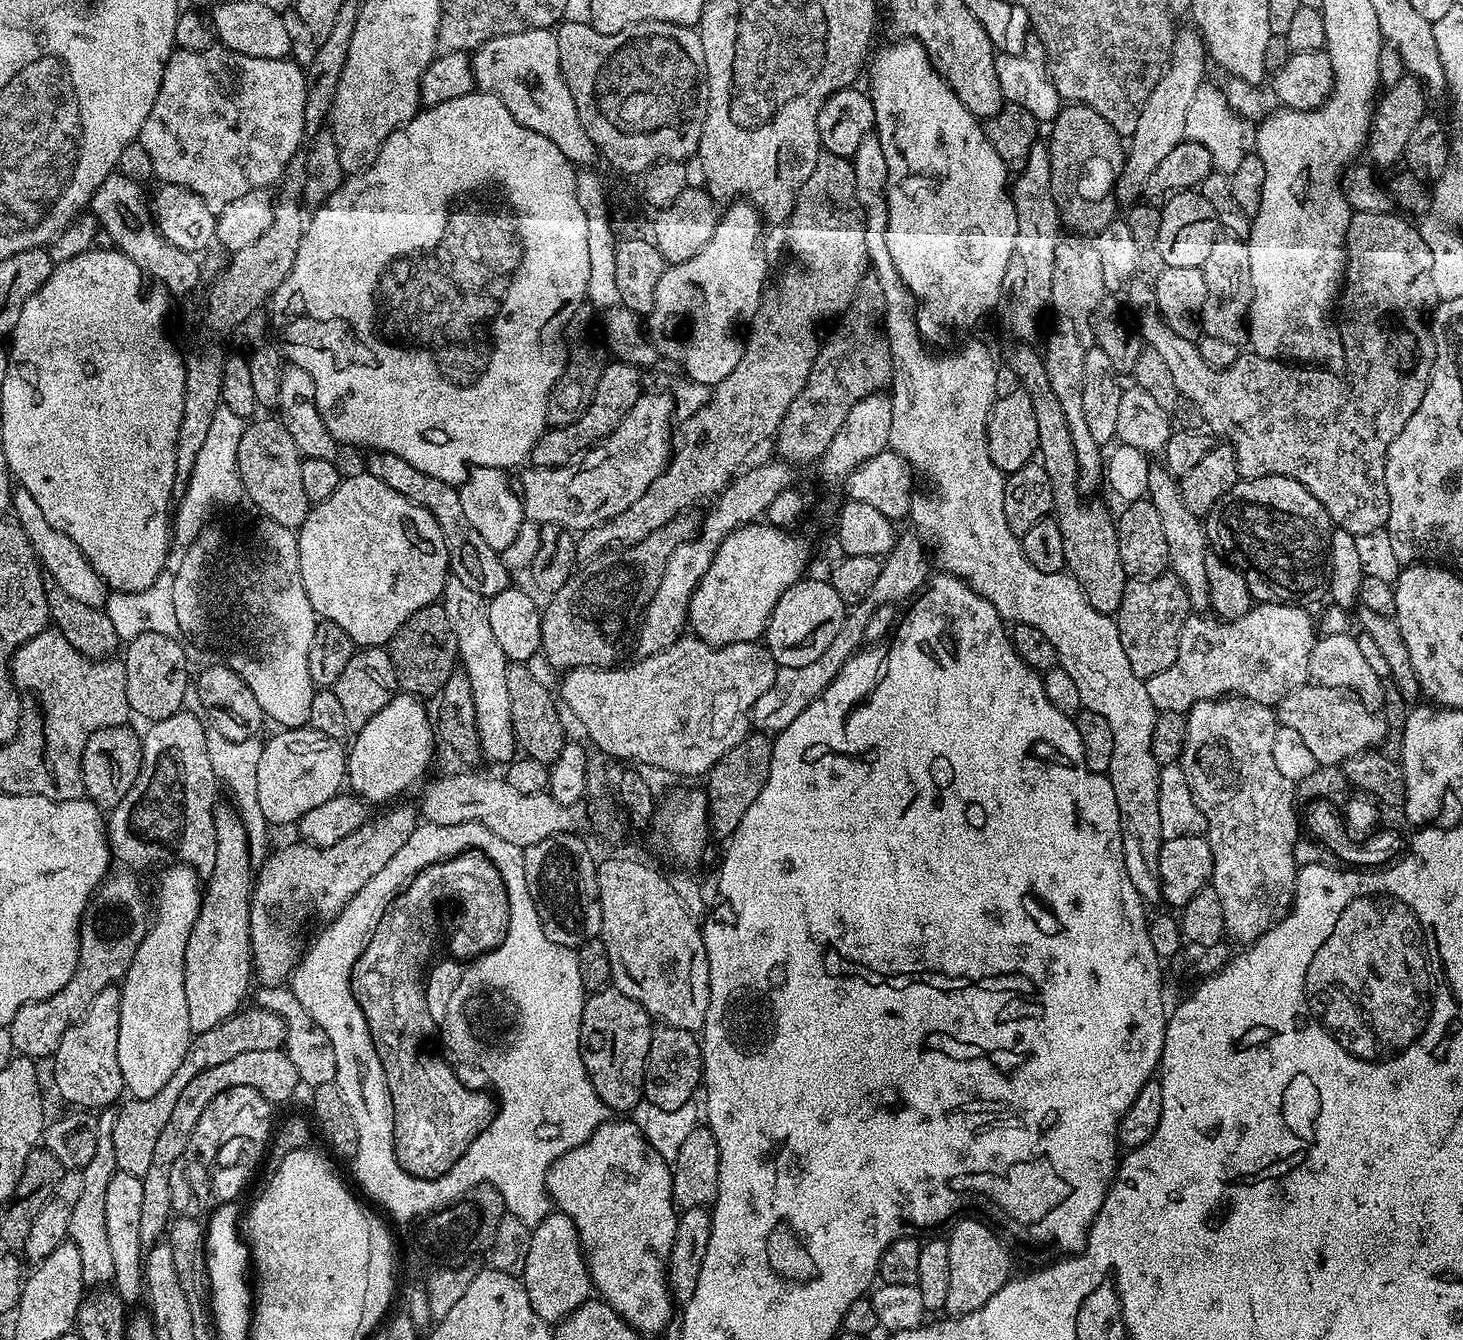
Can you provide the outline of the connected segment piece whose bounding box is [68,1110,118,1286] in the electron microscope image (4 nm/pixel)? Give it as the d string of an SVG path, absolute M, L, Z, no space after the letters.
M104 1110L99 1113L96 1122L98 1147L94 1150L94 1158L90 1158L82 1170L82 1194L78 1202L74 1202L74 1214L70 1214L68 1240L78 1246L78 1254L82 1257L82 1278L88 1286L111 1285L114 1274L114 1261L106 1235L106 1188L110 1186L110 1178L114 1178L118 1171L112 1141L115 1121L115 1111Z

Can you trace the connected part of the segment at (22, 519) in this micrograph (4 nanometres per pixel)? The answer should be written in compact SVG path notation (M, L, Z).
M13 487L11 511L16 523L22 526L30 546L36 551L40 567L50 577L51 583L70 594L70 598L78 598L78 602L86 602L86 606L91 608L103 609L104 599L110 596L108 585L90 566L90 562L80 553L78 546L74 546L74 542L70 542L70 538L66 538L62 530L54 530L54 526L46 522L46 514L42 514L42 510L38 510L38 502L30 498L30 490Z

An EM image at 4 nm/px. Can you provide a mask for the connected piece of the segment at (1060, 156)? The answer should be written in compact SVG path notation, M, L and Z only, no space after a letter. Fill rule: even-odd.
M1075 102L1067 103L1051 121L1048 153L1050 154L1050 190L1054 194L1056 209L1060 215L1061 225L1069 233L1085 238L1095 237L1097 232L1106 230L1112 220L1117 219L1118 201L1116 183L1124 169L1126 146L1123 140L1102 115L1092 107Z

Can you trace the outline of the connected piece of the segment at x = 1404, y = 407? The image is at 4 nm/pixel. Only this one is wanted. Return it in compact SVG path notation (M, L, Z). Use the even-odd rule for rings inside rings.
M1353 211L1344 246L1346 263L1342 281L1342 303L1338 308L1339 319L1340 316L1344 319L1343 327L1346 329L1343 333L1346 371L1343 374L1329 374L1319 366L1293 366L1288 362L1267 360L1255 354L1237 355L1235 362L1229 368L1212 368L1206 362L1202 362L1202 354L1193 341L1174 334L1174 330L1170 330L1170 326L1166 326L1166 322L1156 311L1156 294L1149 281L1147 284L1146 281L1140 280L1141 278L1133 279L1126 289L1126 297L1128 296L1129 306L1136 311L1136 316L1140 319L1138 331L1144 337L1145 345L1158 350L1158 355L1166 361L1166 367L1170 369L1170 375L1174 378L1174 386L1178 386L1181 397L1194 402L1194 406L1198 406L1198 410L1202 410L1205 425L1209 429L1212 427L1211 431L1217 437L1220 435L1220 438L1223 438L1234 450L1237 477L1241 480L1253 480L1267 476L1294 478L1298 482L1302 482L1302 486L1306 486L1306 490L1310 490L1310 494L1314 494L1314 498L1318 498L1318 502L1322 502L1326 514L1335 527L1358 536L1379 532L1388 523L1390 494L1386 494L1386 458L1390 450L1390 442L1394 442L1394 438L1398 438L1402 434L1402 426L1406 426L1406 422L1410 422L1410 414L1414 414L1414 410L1418 410L1418 402L1422 402L1422 394L1426 394L1432 377L1432 367L1436 357L1436 340L1432 337L1430 313L1435 309L1438 301L1434 290L1434 278L1430 274L1430 246L1426 246L1424 232L1411 219L1392 212L1370 214L1369 212Z

